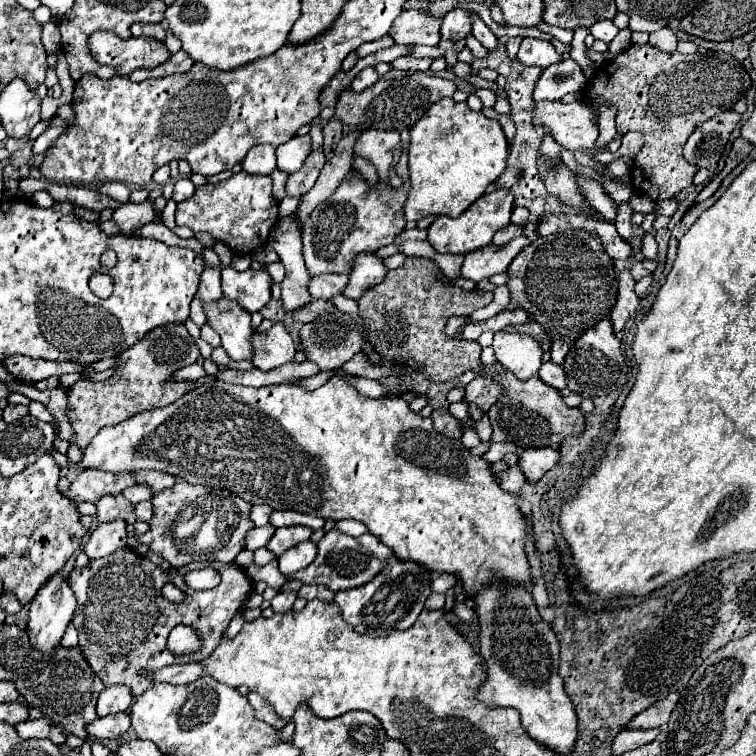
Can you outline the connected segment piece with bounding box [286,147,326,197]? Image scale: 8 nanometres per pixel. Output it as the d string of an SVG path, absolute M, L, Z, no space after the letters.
M322 147L320 149L312 149L308 159L304 161L304 165L300 167L300 171L296 171L296 173L292 173L288 177L288 181L286 181L286 193L292 195L292 197L306 195L314 187L320 171L324 167L324 163L326 163L324 149Z

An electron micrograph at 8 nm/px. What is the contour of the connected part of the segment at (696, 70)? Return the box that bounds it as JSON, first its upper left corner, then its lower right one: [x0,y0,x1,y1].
[588,45,750,201]

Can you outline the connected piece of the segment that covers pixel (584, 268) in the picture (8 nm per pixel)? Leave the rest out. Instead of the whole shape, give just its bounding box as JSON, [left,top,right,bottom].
[508,231,618,365]

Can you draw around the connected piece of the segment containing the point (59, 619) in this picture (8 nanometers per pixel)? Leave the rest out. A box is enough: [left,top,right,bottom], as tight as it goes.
[28,573,76,655]

